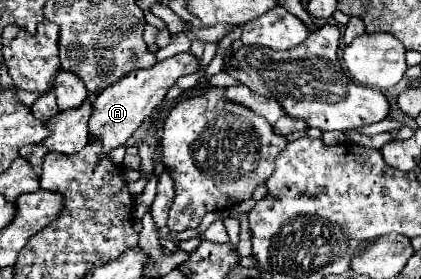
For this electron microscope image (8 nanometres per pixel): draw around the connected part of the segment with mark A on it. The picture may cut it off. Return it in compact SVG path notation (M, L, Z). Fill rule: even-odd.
M179 53L171 59L159 61L151 69L137 69L135 73L129 73L119 83L103 89L93 101L91 101L91 119L89 119L89 133L91 143L99 141L103 145L103 153L109 153L111 149L125 145L125 141L133 135L133 131L151 117L153 109L163 101L165 93L173 87L173 83L189 73L199 71L199 61L191 53Z

